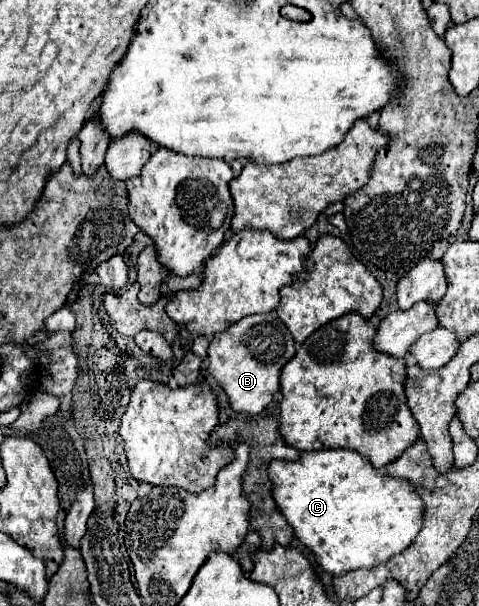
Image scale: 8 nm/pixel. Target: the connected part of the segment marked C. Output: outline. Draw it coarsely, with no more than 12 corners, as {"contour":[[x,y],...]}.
{"contour":[[352,450],[272,460],[272,498],[332,576],[422,528],[414,486]]}

